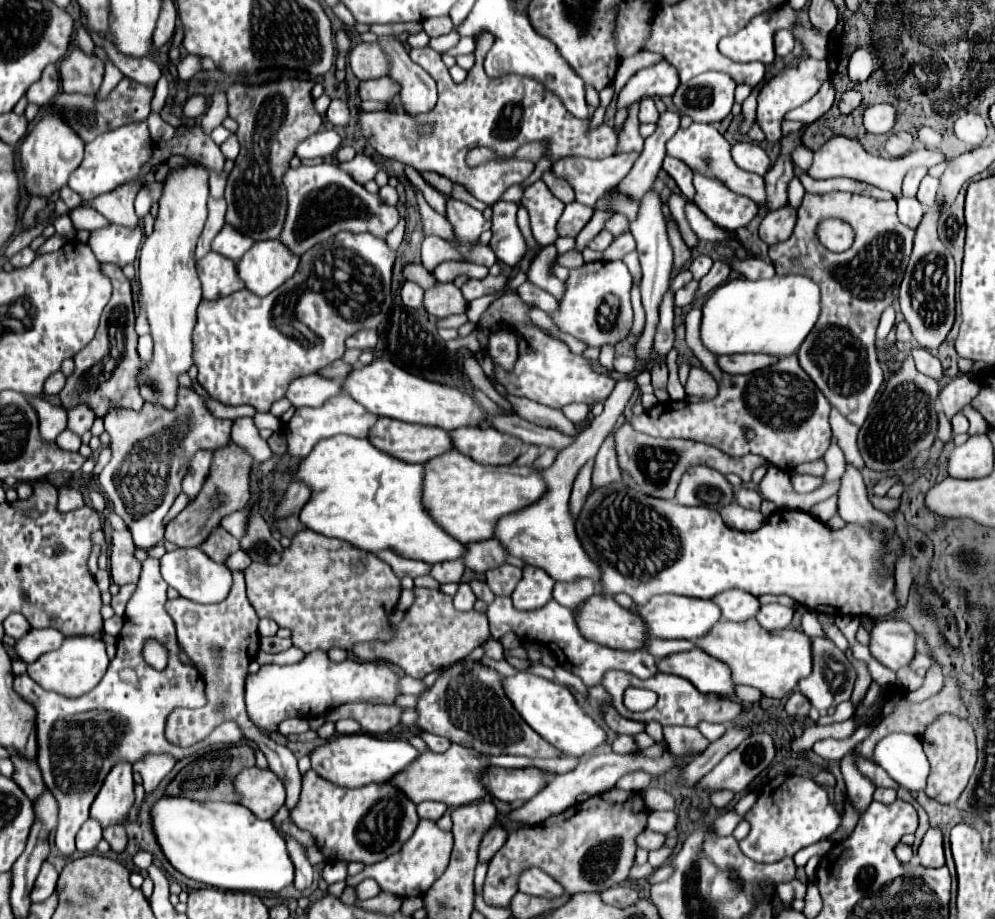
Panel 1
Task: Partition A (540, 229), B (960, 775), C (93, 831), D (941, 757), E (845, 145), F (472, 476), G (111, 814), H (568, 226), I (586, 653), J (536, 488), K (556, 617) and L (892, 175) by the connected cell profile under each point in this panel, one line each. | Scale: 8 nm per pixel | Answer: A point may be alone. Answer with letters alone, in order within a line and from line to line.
A
B D
C
E L
F J
G
H
I K

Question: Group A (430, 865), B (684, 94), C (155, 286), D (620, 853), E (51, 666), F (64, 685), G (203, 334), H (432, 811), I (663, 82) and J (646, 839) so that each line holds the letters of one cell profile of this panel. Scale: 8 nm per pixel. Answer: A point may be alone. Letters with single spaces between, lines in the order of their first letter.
A
B
C
D
E F
G
H
I
J

